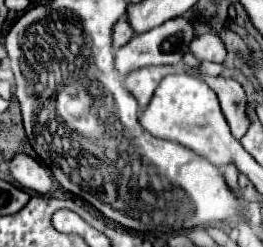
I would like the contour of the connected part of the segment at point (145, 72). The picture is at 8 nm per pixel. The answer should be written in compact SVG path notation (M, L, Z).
M158 65L158 67L142 67L138 71L132 71L130 75L126 75L124 79L124 85L126 89L136 97L140 109L144 109L152 95L154 95L154 89L158 87L158 83L162 81L162 77L166 77L168 73L174 73L176 69L170 67L170 65Z

